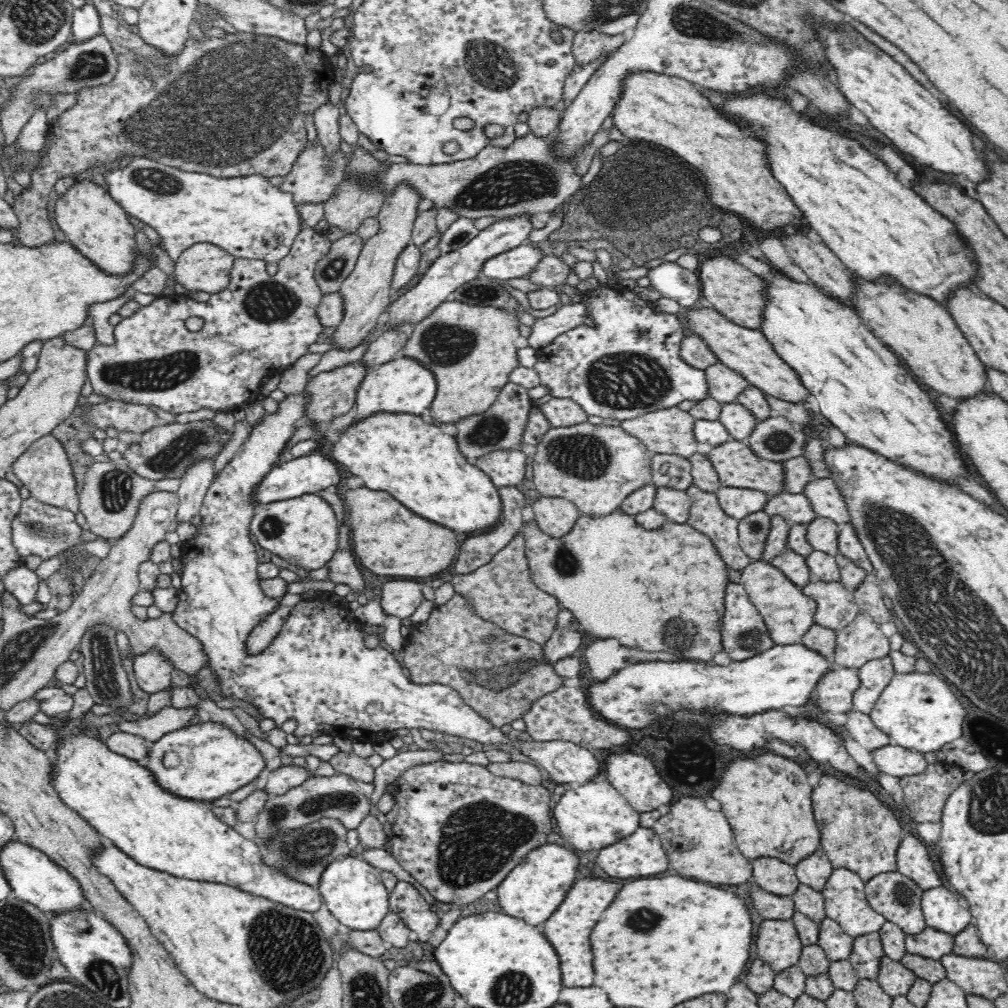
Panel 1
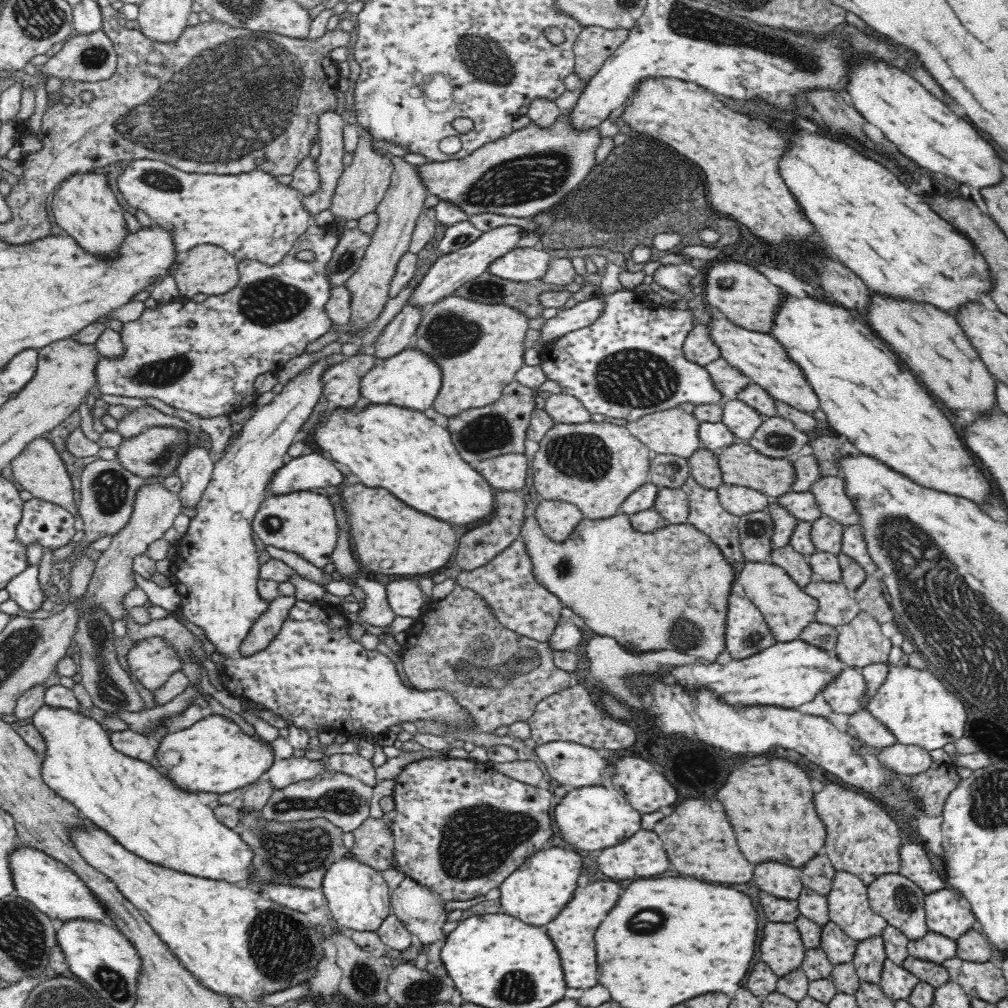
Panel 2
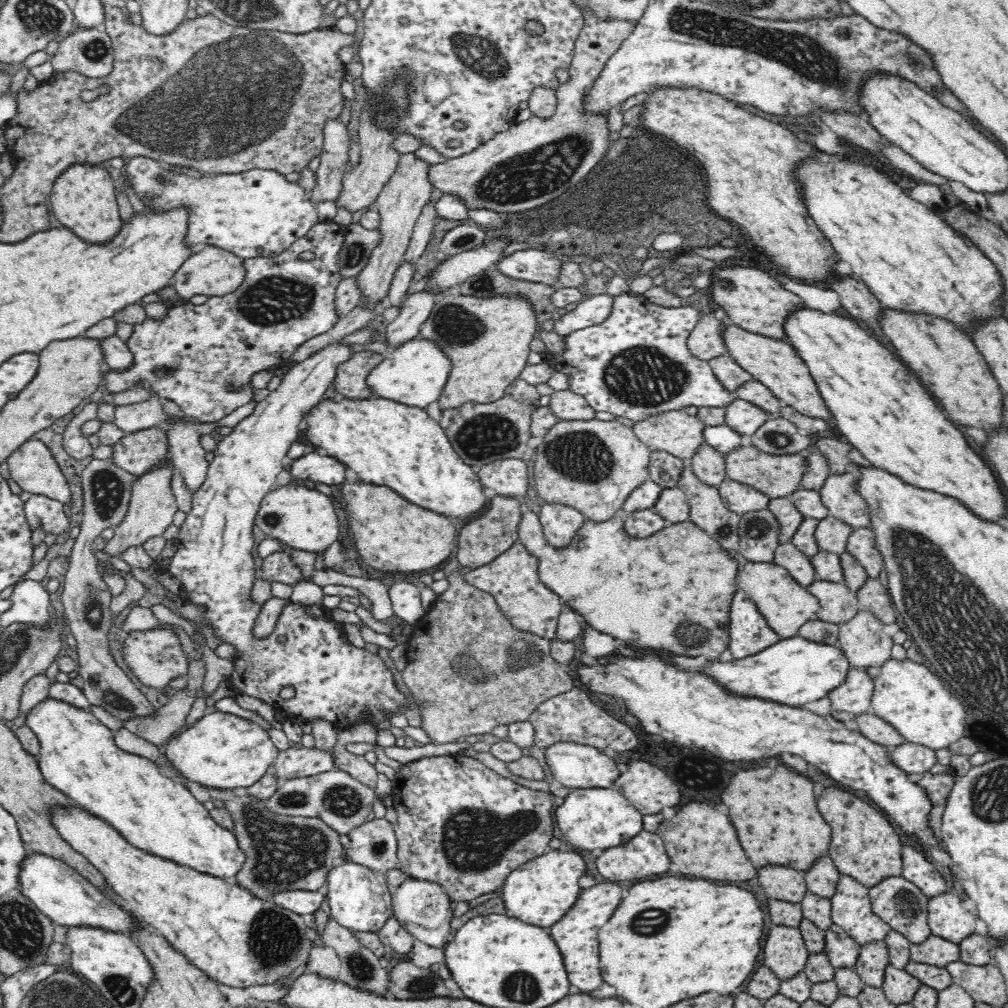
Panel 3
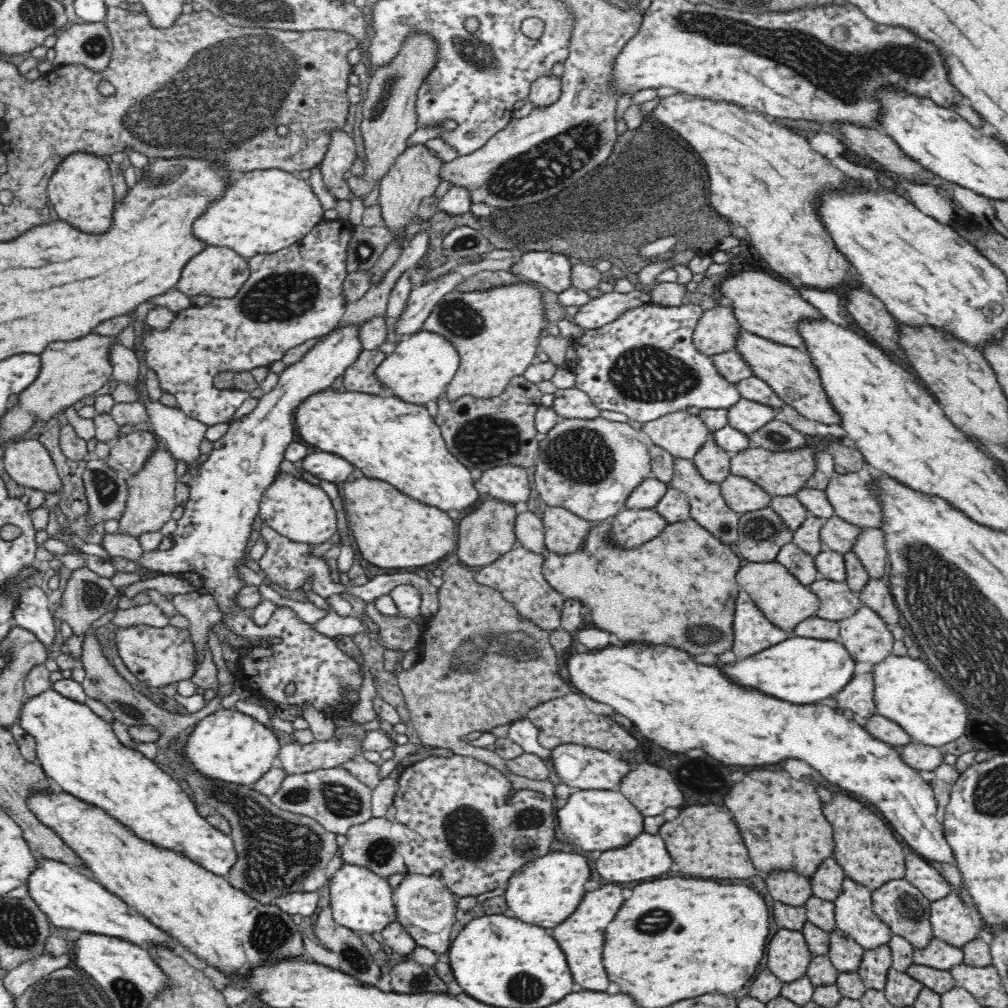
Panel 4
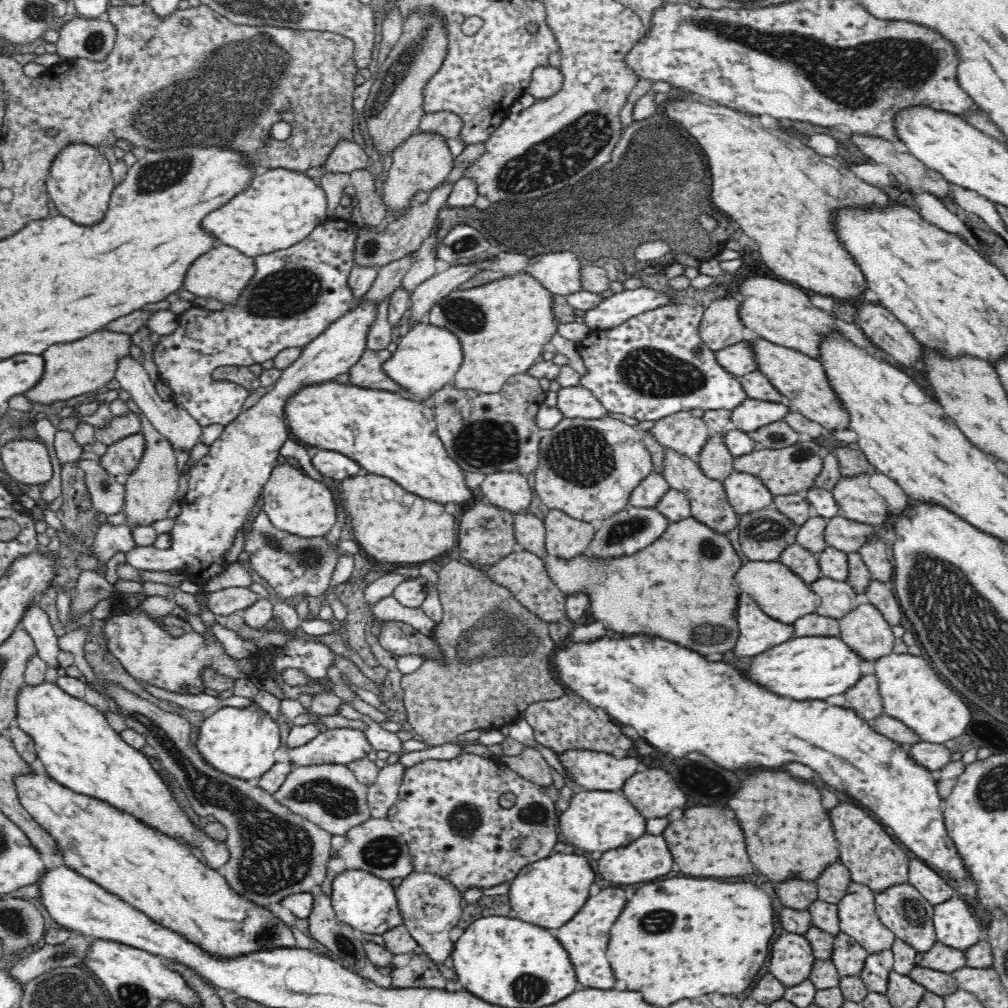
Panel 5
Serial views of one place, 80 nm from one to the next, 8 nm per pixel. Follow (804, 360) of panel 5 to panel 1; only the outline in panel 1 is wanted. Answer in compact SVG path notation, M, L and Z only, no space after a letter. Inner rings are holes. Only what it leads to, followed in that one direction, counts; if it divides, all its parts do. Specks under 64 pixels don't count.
M708 306L702 310L696 308L696 310L688 312L686 320L688 320L688 328L695 335L701 336L719 362L739 373L750 385L759 388L767 396L773 396L789 403L803 405L807 402L810 394L800 381L800 377L794 372L794 368L779 358L761 330L734 324L716 309L708 310Z

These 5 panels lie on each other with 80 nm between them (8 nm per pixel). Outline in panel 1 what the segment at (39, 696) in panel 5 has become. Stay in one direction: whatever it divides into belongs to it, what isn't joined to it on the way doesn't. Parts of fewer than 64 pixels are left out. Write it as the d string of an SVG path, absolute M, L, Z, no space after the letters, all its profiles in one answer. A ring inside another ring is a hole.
M38 712L32 721L56 731L56 742L50 752L50 772L53 772L50 784L60 798L86 819L105 840L111 841L119 851L141 866L182 879L228 884L294 910L313 913L322 906L323 898L319 889L292 879L281 868L268 867L262 863L262 853L256 843L224 824L213 813L211 805L182 804L182 800L170 800L166 792L158 792L158 788L154 788L154 780L142 772L142 765L138 761L109 749L100 738L98 727L82 727L80 722L70 721L65 714L52 717L44 712Z

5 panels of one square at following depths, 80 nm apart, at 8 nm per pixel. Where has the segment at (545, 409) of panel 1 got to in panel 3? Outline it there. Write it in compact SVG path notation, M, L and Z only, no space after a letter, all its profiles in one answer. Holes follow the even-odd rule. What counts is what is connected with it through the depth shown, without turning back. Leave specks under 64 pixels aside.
M570 390L555 391L550 395L550 410L562 420L592 420L595 411L582 395Z

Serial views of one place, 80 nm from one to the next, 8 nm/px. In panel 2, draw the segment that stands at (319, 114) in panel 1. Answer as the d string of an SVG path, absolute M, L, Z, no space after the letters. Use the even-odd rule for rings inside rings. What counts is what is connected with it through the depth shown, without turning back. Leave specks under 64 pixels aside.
M328 112L320 116L320 157L317 160L318 175L321 176L321 190L302 199L306 210L312 215L330 208L336 185L344 166L345 140L344 120L336 112Z

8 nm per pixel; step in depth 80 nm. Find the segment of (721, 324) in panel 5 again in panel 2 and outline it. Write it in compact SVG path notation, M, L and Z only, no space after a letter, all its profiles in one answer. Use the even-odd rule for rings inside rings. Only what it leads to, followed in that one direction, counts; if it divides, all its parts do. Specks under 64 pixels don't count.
M695 324L683 342L683 349L688 360L702 366L721 357L719 348L707 330L707 324Z

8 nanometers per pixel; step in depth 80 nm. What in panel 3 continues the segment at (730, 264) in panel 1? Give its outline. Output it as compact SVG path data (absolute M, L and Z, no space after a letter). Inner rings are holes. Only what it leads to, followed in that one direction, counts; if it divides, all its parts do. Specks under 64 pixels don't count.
M742 266L724 268L714 274L711 298L726 310L728 317L732 318L738 327L748 332L772 337L774 340L780 339L782 342L787 342L782 324L786 308L790 308L790 304L804 304L796 294L786 292L786 288L782 288L770 274L755 267L742 268Z

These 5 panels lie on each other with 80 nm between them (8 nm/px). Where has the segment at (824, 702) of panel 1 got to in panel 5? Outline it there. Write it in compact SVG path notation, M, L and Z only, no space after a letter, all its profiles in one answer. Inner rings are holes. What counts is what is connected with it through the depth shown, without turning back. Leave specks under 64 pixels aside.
M864 675L844 696L853 709L864 720L869 721L886 713L884 702L879 696L879 684L875 675Z

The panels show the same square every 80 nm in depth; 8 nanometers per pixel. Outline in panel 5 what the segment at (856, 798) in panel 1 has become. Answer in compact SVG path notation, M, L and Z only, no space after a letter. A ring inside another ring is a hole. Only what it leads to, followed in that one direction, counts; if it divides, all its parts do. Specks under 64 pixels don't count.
M840 804L830 810L830 818L836 838L840 842L840 862L847 866L855 883L870 887L874 893L881 893L898 883L908 883L908 854L898 844L894 844L892 838L886 836L886 832L882 830L882 826L876 824L870 816L866 816L866 812L852 804Z

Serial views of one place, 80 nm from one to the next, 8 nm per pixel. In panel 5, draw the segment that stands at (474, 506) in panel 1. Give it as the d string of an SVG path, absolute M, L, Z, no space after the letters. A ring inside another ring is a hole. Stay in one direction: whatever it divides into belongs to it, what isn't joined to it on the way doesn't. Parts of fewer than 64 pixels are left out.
M326 380L320 384L308 384L288 396L284 404L284 418L293 439L301 444L317 446L322 449L340 452L347 458L355 460L361 468L370 474L388 476L406 488L412 494L422 498L448 504L448 502L466 502L472 498L472 489L464 483L464 474L458 463L448 456L443 442L437 433L437 422L433 409L426 408L420 401L402 397L398 392L362 388L353 384L344 384L334 380Z

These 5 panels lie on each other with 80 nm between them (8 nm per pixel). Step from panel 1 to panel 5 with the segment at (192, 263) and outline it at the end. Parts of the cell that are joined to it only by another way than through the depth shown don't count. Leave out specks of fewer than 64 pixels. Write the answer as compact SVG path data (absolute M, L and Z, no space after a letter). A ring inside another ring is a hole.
M222 245L210 249L206 254L202 253L192 266L187 270L182 289L202 296L215 298L226 305L233 305L250 279L255 275L255 262L253 257L242 254L237 248Z

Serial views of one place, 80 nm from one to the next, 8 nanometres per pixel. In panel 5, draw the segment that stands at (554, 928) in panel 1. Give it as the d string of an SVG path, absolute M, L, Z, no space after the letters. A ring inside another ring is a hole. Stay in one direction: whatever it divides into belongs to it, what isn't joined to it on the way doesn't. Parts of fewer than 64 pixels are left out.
M606 888L598 896L590 896L584 908L568 924L556 930L556 938L568 950L580 984L588 988L614 988L616 980L614 976L610 976L610 964L606 964L606 932L610 932L610 924L614 924L618 912L622 912L624 906L626 906L624 890Z

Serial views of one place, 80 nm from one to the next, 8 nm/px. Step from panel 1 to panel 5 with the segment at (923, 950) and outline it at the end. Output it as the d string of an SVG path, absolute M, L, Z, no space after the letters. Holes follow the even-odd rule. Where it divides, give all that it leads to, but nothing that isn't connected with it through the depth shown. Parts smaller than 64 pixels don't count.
M937 940L928 952L916 955L916 964L918 967L952 974L955 970L967 966L967 958L961 950L946 946Z

